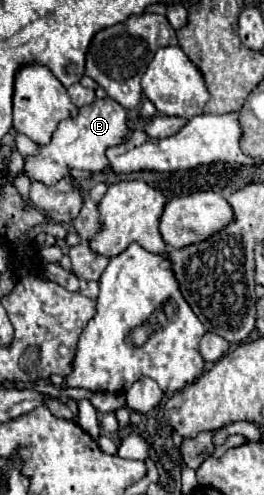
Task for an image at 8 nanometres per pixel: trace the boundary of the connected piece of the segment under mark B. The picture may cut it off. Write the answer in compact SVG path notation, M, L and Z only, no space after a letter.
M97 98L93 104L79 108L79 114L75 118L63 120L49 146L41 148L41 154L35 158L25 158L25 172L31 180L39 180L43 184L55 184L61 178L67 176L69 168L89 170L89 172L103 172L109 168L109 160L105 152L113 146L119 146L125 142L129 134L127 128L127 112L125 108L115 102L113 98Z

